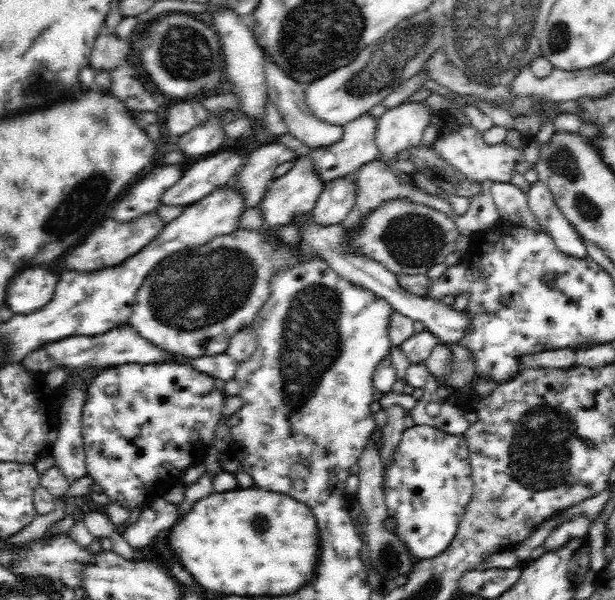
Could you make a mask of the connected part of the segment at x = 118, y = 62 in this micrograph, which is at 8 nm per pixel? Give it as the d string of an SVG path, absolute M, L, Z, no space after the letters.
M102 33L97 37L90 55L90 66L94 71L112 73L126 65L130 49L128 43L118 39L115 35Z

